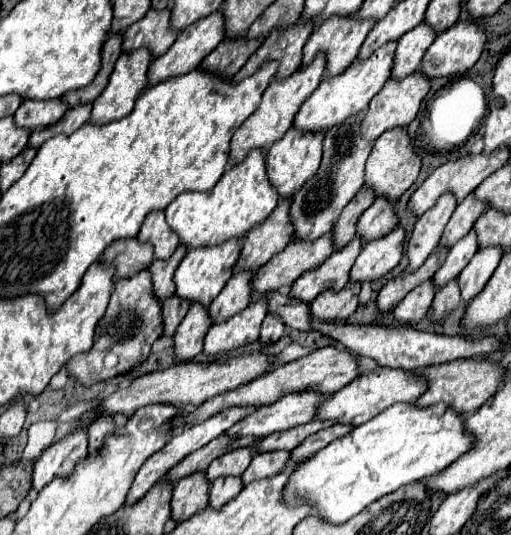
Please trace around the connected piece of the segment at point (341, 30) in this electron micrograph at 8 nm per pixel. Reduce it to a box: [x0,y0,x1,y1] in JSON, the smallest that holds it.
[301,16,373,78]

